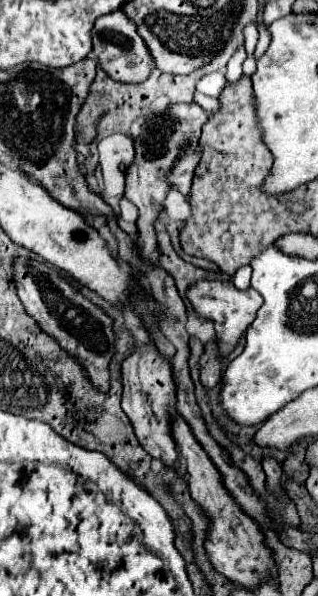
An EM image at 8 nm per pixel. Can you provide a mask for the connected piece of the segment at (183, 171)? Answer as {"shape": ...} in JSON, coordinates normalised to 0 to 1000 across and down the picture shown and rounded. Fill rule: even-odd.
{"shape":[[[626,243],[582,247],[582,260],[569,267],[557,267],[544,287],[525,297],[538,314],[557,314],[582,331],[594,331],[607,287],[613,287],[613,277],[626,273],[626,267],[632,267],[632,247]]]}

